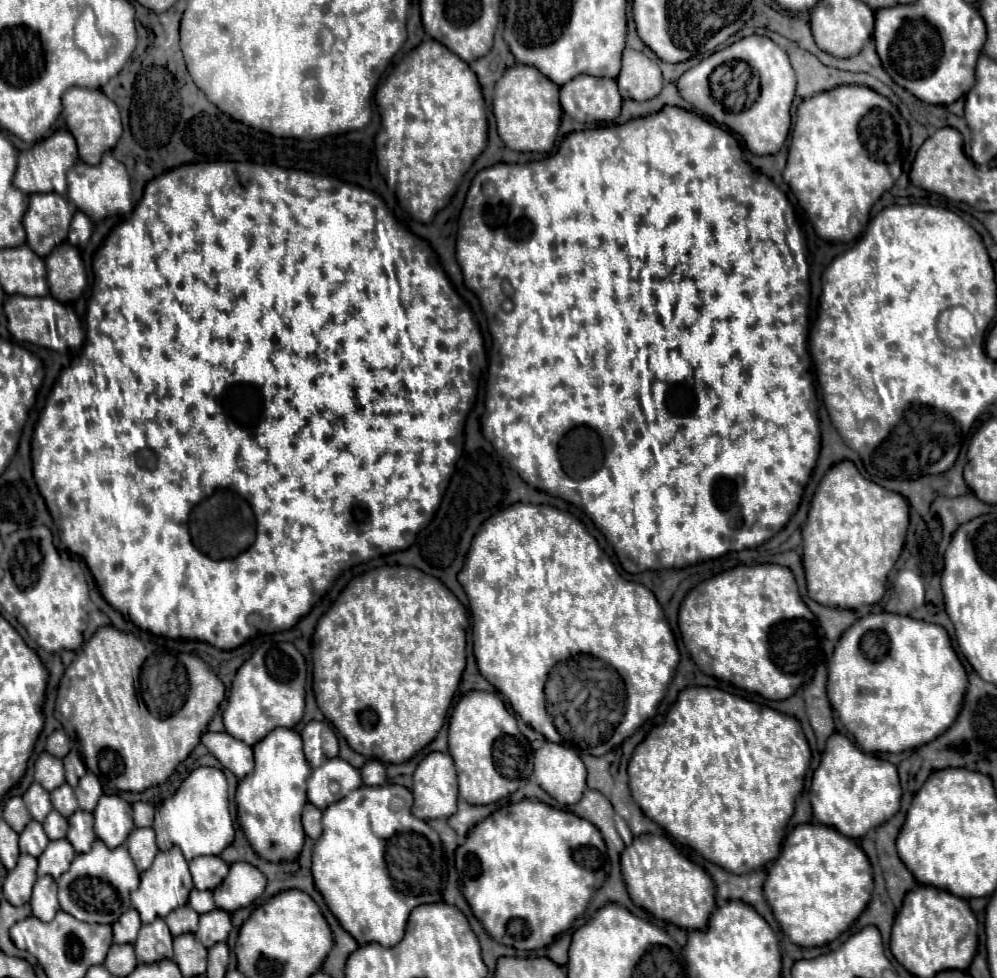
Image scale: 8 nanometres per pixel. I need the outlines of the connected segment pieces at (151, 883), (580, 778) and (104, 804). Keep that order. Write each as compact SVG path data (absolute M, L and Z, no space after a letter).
M174 846L172 850L158 852L154 858L152 868L140 874L140 888L132 894L132 906L140 912L142 922L154 922L156 918L166 918L174 908L184 906L188 902L188 894L194 888L192 876L188 872L188 862L184 860L182 852Z
M546 742L534 754L532 780L558 804L576 804L586 790L586 768L574 750Z
M104 794L94 810L94 832L108 848L118 848L134 830L132 806L120 796Z

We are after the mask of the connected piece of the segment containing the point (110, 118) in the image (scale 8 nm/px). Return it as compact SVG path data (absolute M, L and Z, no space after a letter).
M68 88L62 96L64 104L64 120L70 130L70 134L76 138L80 158L86 164L98 164L102 154L112 150L122 134L122 122L120 122L120 110L118 106L100 90L88 90L88 88Z

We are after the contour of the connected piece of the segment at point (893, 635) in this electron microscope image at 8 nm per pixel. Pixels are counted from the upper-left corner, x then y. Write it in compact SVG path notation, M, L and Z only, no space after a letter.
M888 612L868 614L854 622L840 636L828 664L830 704L864 752L904 752L938 738L954 724L964 700L966 684L966 668L942 626Z

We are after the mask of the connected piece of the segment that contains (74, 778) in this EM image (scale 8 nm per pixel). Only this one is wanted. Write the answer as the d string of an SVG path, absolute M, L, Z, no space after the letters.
M72 750L72 752L64 758L64 768L66 768L66 782L68 782L72 788L76 788L80 776L86 774L86 766L84 766L84 762L82 762L82 758L80 758L80 754L78 754L76 750Z

